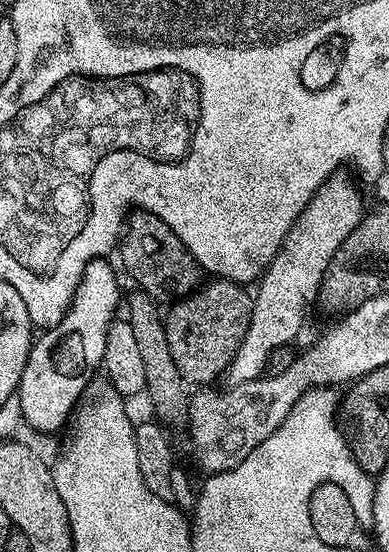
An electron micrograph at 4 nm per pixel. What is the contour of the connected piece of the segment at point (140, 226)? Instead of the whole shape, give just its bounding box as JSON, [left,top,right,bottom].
[116,209,204,305]

